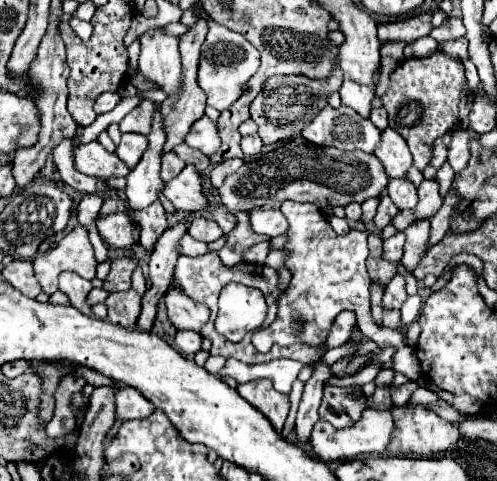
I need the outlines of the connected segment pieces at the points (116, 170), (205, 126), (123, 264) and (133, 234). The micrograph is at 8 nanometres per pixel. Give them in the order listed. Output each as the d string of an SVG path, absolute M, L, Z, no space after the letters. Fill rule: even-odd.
M99 142L91 144L77 144L73 148L75 154L75 166L79 172L87 176L97 176L97 178L117 178L117 176L127 176L131 168L123 164L115 152L107 152Z
M207 116L199 118L199 120L191 126L191 130L187 132L185 144L189 144L191 148L201 150L201 152L207 154L207 156L215 154L215 152L219 150L219 146L221 146L221 140L219 140L219 136L217 136L215 122L209 120Z
M117 258L111 260L111 272L102 288L110 293L131 288L131 272L137 268L137 258Z
M113 212L113 214L107 214L105 218L99 218L97 228L103 242L115 248L133 246L139 242L139 228L125 212Z

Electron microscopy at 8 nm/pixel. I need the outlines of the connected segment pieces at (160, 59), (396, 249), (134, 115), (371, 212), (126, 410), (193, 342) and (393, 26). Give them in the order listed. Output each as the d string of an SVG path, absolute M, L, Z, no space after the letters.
M151 28L139 36L141 56L139 72L157 82L163 92L169 96L181 88L181 56L179 56L179 38L169 36L163 28Z
M397 232L395 236L391 236L389 240L383 242L383 256L387 260L401 260L401 256L403 256L403 244L405 244L405 234Z
M143 100L135 110L131 110L121 122L121 132L137 132L147 134L151 130L151 116L155 112L155 104L151 100Z
M370 198L361 205L361 209L362 209L361 221L362 222L368 223L373 220L376 214L378 204L379 204L379 198Z
M121 386L117 396L117 418L123 420L135 420L149 416L153 412L153 404L135 388Z
M177 330L175 344L185 356L193 356L195 352L201 350L201 334L193 330Z
M425 12L425 14L417 14L405 20L397 20L397 22L387 22L387 24L379 24L379 40L387 42L387 40L403 40L403 42L413 42L417 38L423 38L431 32L431 16L433 12Z

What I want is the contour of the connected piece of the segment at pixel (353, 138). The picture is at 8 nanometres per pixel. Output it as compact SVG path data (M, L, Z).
M325 106L311 124L301 132L307 140L317 146L335 146L341 150L365 150L373 152L379 142L379 130L369 118L361 118L347 106L331 108Z

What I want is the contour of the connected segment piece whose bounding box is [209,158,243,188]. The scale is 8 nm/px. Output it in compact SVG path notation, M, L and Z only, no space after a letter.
M231 158L231 160L225 160L225 162L217 164L217 166L211 170L211 174L209 174L211 184L217 188L217 186L223 182L223 176L227 176L227 174L235 172L241 164L243 164L243 160L239 160L239 158Z

